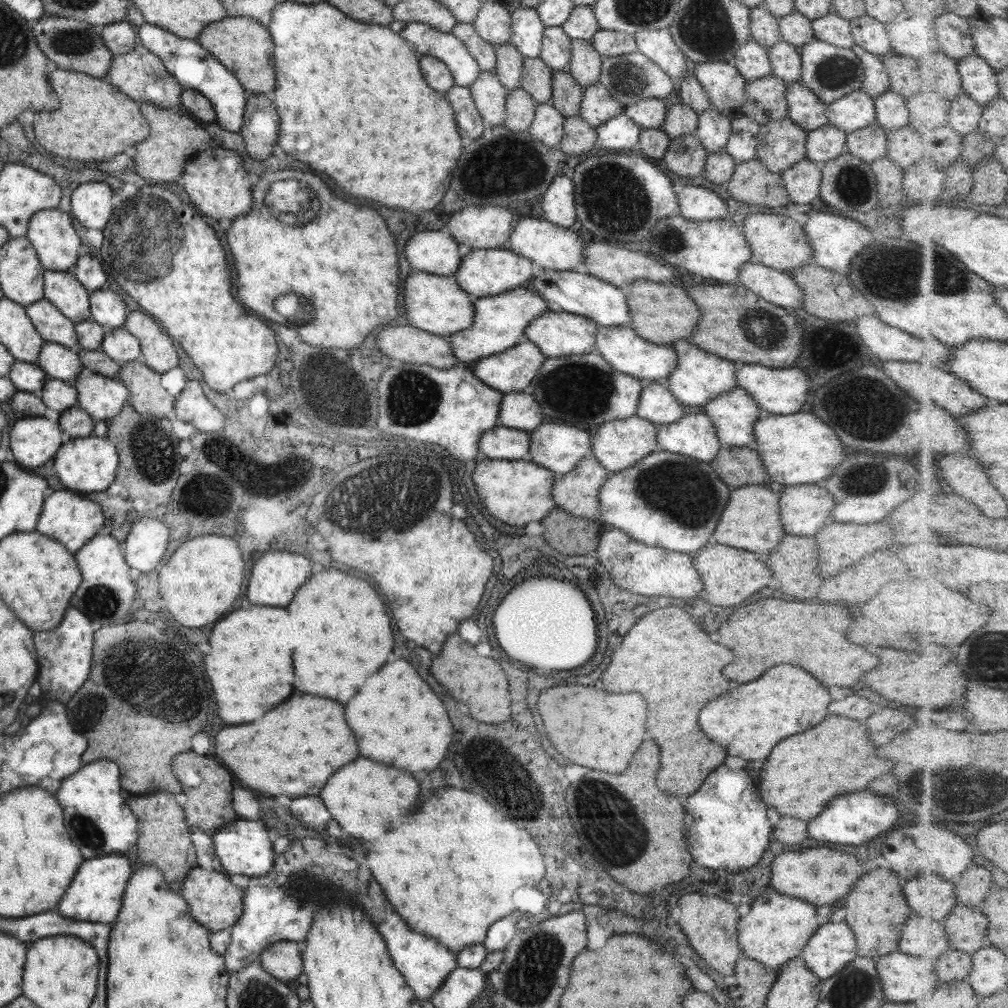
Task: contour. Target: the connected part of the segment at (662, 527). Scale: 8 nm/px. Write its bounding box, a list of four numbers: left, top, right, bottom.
[598,450,730,555]

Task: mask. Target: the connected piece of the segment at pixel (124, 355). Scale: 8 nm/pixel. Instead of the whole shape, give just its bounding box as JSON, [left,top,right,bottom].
[99,328,141,363]

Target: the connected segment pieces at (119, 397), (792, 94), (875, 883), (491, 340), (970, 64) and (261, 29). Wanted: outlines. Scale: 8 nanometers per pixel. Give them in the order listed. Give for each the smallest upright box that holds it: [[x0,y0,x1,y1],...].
[[72,367,128,421],[785,82,826,132],[845,870,912,958],[449,287,551,363],[959,54,1000,106],[195,17,275,95]]

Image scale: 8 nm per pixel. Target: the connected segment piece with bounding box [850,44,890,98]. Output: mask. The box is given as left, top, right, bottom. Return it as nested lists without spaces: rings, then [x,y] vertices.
[[[853,45],[850,48],[863,66],[863,82],[861,90],[874,98],[889,90],[889,81],[885,72],[885,65],[869,51],[863,50],[860,46]]]

